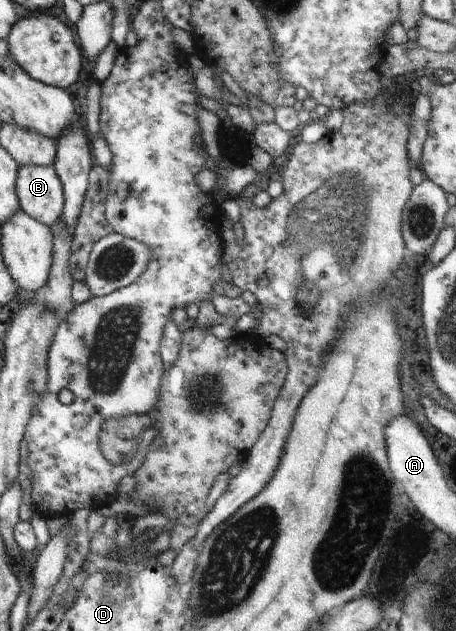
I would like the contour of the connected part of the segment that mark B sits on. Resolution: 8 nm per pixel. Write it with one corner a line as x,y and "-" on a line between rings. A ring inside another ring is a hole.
53,165
17,169
16,195
22,211
49,228
63,215
63,185

